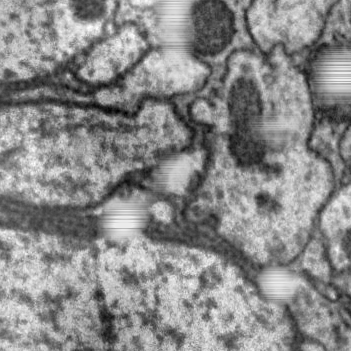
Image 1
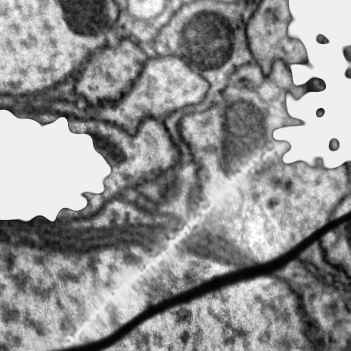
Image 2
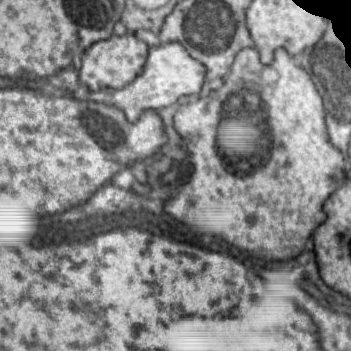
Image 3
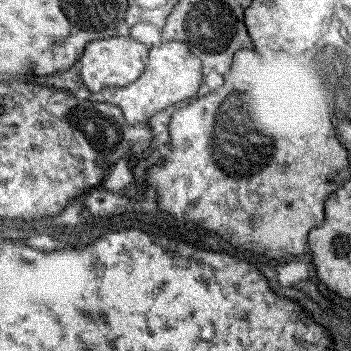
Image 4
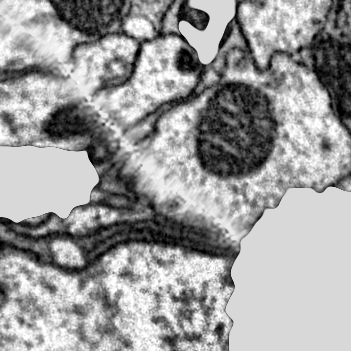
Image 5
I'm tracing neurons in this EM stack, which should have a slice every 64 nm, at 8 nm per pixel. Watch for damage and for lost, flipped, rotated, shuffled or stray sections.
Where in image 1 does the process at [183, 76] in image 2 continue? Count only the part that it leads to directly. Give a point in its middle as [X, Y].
[163, 73]

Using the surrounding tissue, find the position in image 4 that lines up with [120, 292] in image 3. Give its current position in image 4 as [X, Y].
[120, 292]

